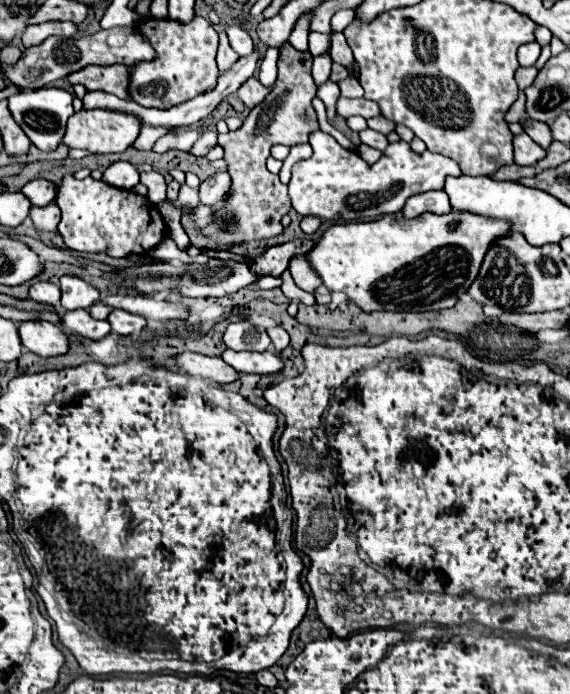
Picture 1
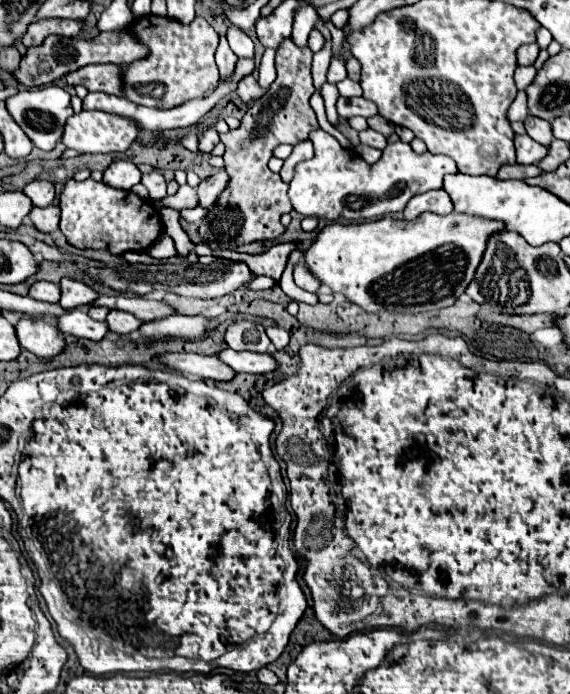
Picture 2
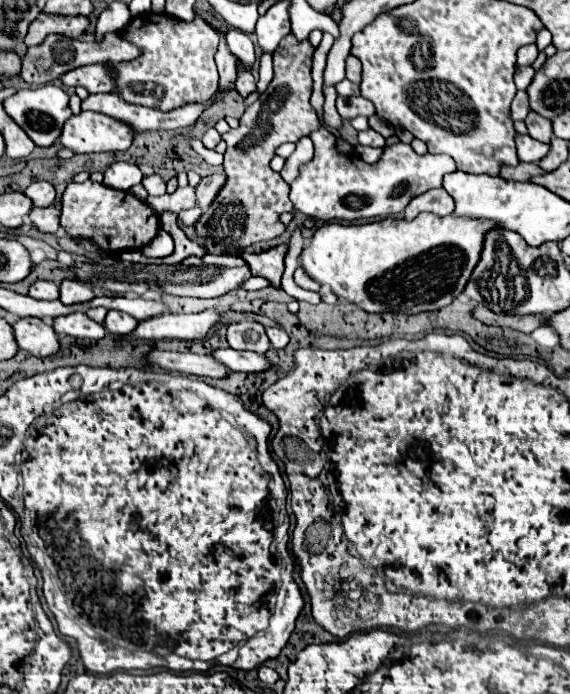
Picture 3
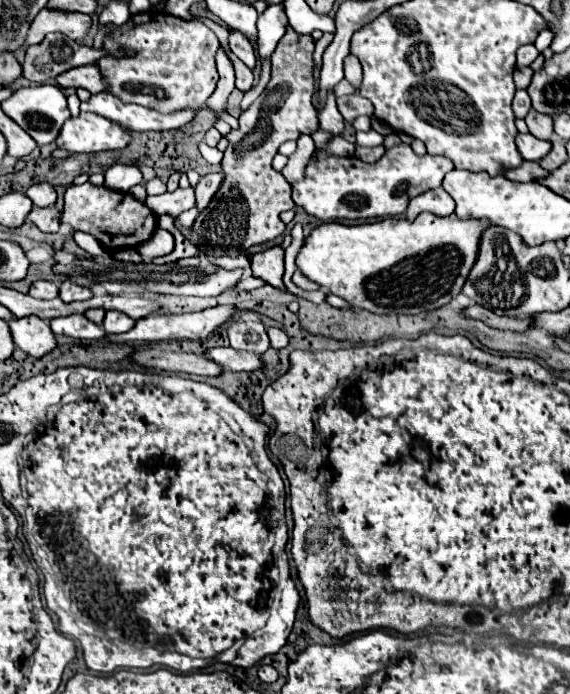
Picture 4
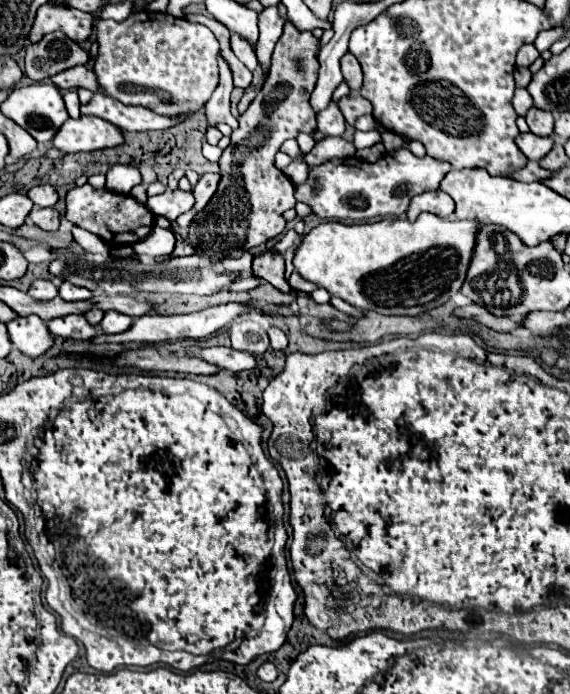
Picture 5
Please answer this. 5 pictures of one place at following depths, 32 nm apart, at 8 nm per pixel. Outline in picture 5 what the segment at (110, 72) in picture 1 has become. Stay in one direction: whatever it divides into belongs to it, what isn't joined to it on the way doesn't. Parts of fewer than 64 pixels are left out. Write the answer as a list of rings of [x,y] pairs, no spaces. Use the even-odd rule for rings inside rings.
[[[76,66],[76,68],[68,68],[64,72],[58,72],[50,80],[60,90],[68,90],[68,88],[88,88],[88,90],[94,92],[98,88],[94,72],[92,70],[86,70],[84,66]]]

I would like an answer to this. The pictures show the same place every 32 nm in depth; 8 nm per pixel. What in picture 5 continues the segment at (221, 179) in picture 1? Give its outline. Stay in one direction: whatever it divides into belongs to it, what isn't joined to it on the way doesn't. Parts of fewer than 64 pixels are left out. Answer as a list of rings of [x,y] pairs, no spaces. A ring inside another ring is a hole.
[[[204,174],[204,176],[198,180],[198,184],[192,188],[192,194],[194,194],[194,198],[196,198],[196,204],[194,204],[196,210],[202,210],[202,208],[208,204],[208,200],[212,198],[212,194],[216,192],[218,180],[220,180],[218,174]]]

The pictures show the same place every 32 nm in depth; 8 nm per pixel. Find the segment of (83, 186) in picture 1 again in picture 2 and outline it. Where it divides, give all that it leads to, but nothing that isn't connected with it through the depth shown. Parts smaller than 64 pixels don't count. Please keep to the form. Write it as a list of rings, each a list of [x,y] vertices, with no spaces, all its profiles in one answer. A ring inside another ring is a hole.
[[[92,178],[84,182],[66,180],[60,194],[60,210],[60,230],[68,242],[78,248],[108,250],[110,254],[120,256],[124,252],[144,252],[162,234],[162,220],[154,206],[130,190],[116,190],[104,182],[94,182]]]

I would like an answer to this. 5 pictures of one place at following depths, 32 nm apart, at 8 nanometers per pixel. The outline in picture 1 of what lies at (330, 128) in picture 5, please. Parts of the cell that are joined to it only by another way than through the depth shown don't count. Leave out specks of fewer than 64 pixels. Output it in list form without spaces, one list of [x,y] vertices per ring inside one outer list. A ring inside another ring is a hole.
[[[324,82],[318,88],[318,98],[324,102],[328,114],[336,114],[336,100],[338,100],[338,96],[340,96],[340,90],[338,90],[336,82]],[[320,129],[311,133],[312,158],[294,164],[290,188],[292,208],[302,216],[318,216],[322,220],[368,220],[384,214],[402,212],[406,200],[428,190],[442,190],[446,176],[460,176],[460,168],[452,158],[424,152],[416,154],[410,144],[394,142],[382,152],[376,164],[366,164],[356,152],[344,150],[329,134]]]

